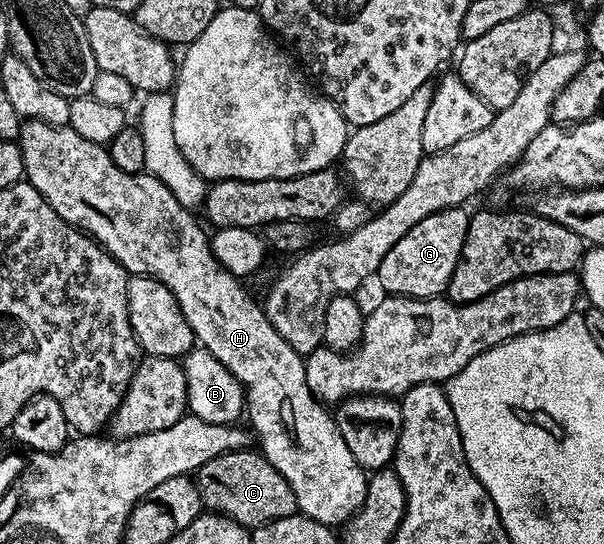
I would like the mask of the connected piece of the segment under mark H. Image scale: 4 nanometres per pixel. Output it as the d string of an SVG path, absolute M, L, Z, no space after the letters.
M30 119L21 126L18 142L27 182L31 183L34 189L38 189L38 193L42 193L42 197L52 206L54 213L58 213L58 217L62 217L68 224L84 232L85 235L92 236L105 251L111 253L122 264L129 275L145 275L151 279L157 279L162 285L166 285L166 289L170 289L170 293L174 293L174 297L182 309L182 317L186 317L197 344L212 353L244 387L246 419L249 419L247 422L250 424L255 440L258 442L258 450L261 455L267 457L270 465L274 465L274 469L278 469L278 473L282 473L282 477L286 477L286 481L294 489L299 514L310 517L319 523L324 523L330 528L347 523L355 515L356 510L366 501L369 476L364 468L358 465L358 461L354 461L354 453L350 453L342 433L338 433L335 414L325 404L321 403L314 393L310 393L310 385L306 385L305 356L299 355L282 337L282 333L278 333L278 329L274 329L274 325L270 325L268 314L264 312L263 306L257 300L256 303L252 300L251 295L244 289L245 284L236 276L231 275L214 257L209 232L206 233L200 228L201 220L199 218L196 220L192 216L195 214L189 208L178 205L178 201L174 201L174 193L170 193L170 189L166 189L166 185L162 185L162 181L158 181L153 175L147 173L138 175L122 173L122 169L118 169L118 165L114 165L114 161L110 161L110 153L105 144L86 141L86 137L78 137L78 133L74 133L69 126L52 127L48 123Z

